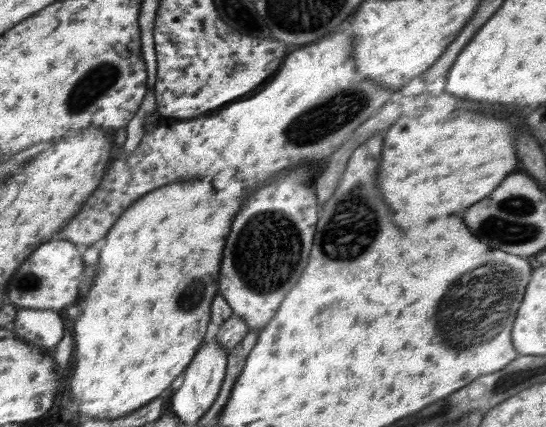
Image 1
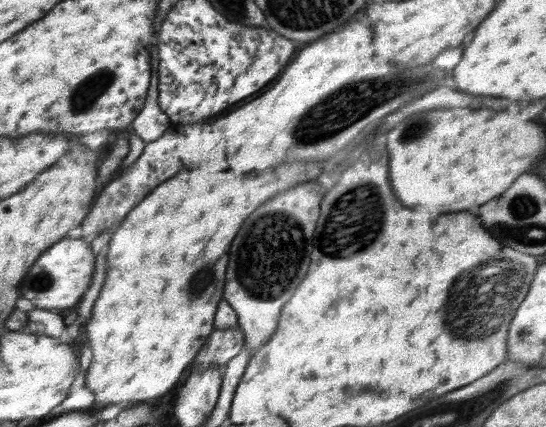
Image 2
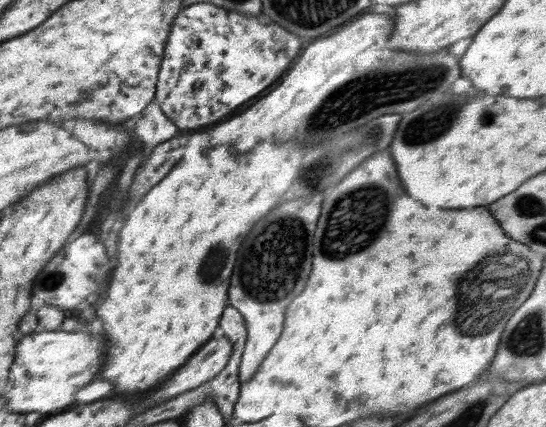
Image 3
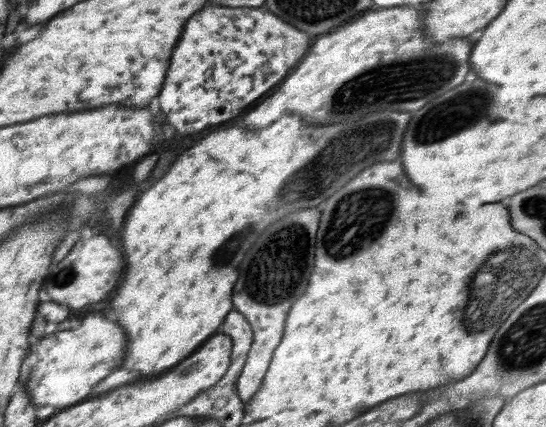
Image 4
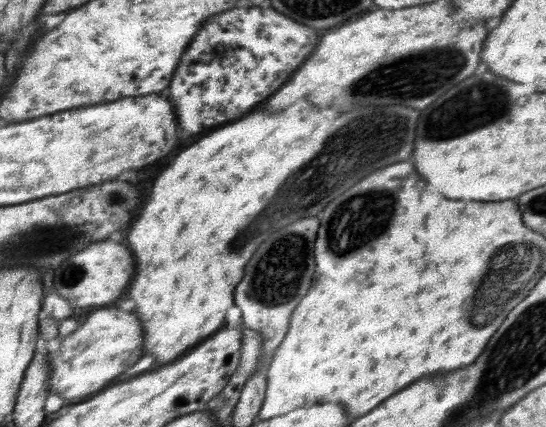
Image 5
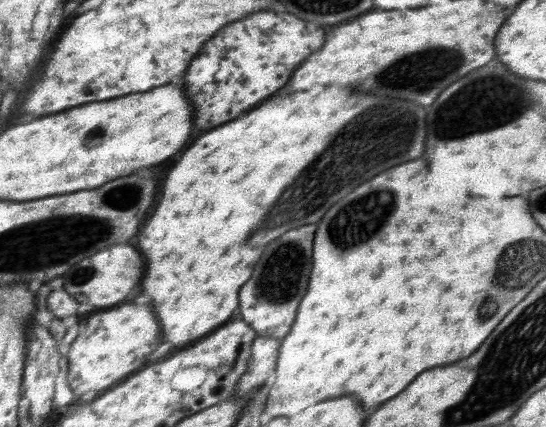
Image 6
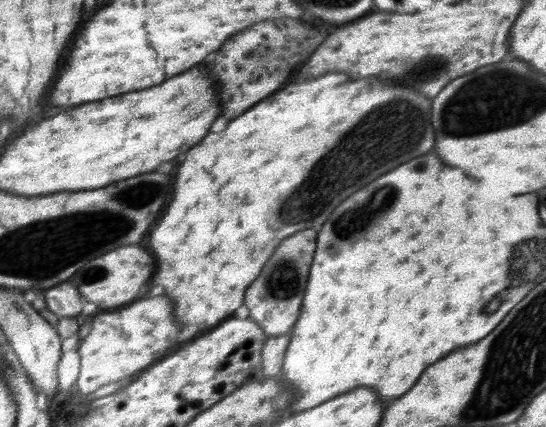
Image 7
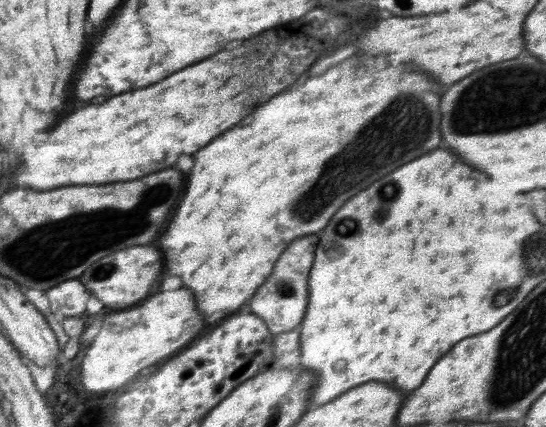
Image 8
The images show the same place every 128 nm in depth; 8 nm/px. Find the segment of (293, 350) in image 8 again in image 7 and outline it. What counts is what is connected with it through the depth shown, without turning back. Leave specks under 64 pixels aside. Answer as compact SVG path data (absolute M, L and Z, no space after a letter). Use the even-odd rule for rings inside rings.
M290 332L267 337L262 347L260 371L252 377L252 380L265 380L266 378L278 377L290 339Z

